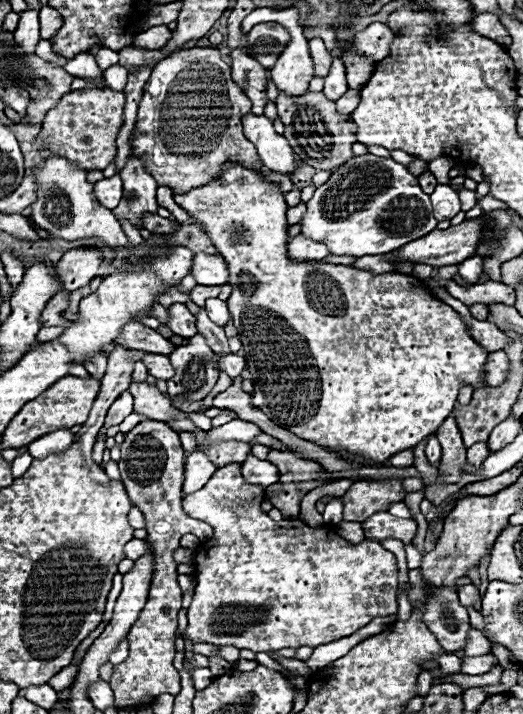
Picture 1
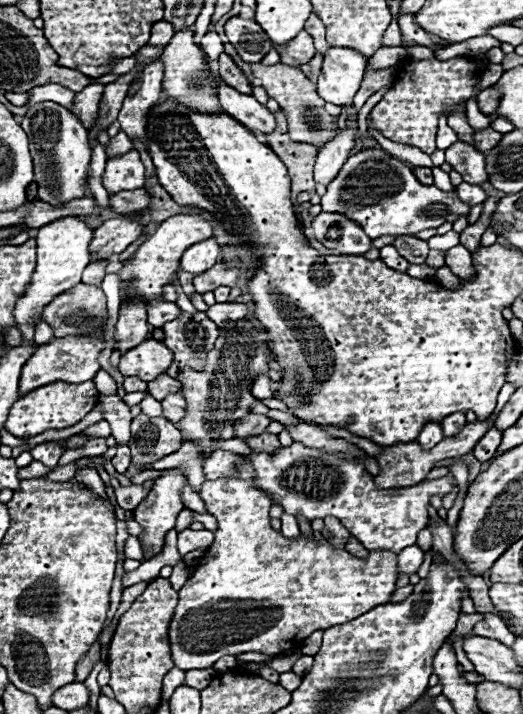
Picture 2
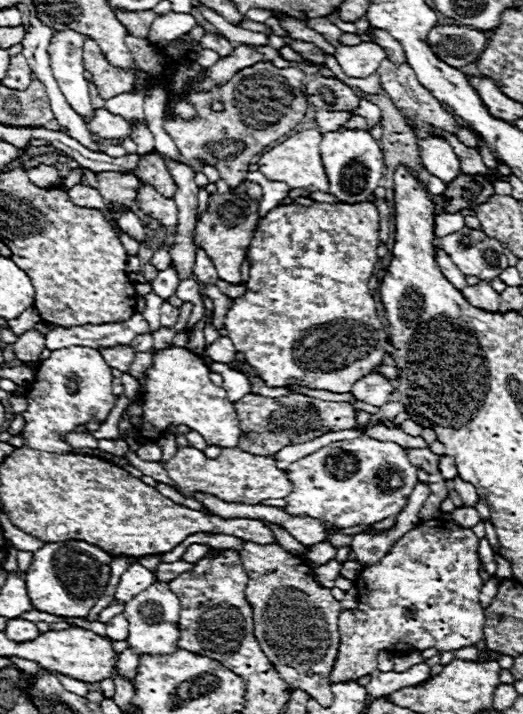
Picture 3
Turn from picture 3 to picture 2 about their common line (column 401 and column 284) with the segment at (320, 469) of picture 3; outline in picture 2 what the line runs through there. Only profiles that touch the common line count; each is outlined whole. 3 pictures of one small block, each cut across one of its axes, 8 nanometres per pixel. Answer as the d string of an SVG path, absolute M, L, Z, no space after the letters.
M294 442L292 446L282 446L272 454L252 450L250 456L242 456L228 450L216 450L204 462L204 474L208 480L228 478L230 474L234 474L234 462L242 460L250 462L250 466L254 468L254 484L260 490L266 490L272 502L282 506L286 514L302 516L308 522L316 518L336 516L348 528L348 532L370 552L390 550L398 554L402 548L416 544L418 532L426 528L430 520L430 498L444 498L456 488L454 478L448 474L444 478L422 480L406 488L378 490L364 464L346 460L342 454L330 454L322 448L308 448L300 442Z

